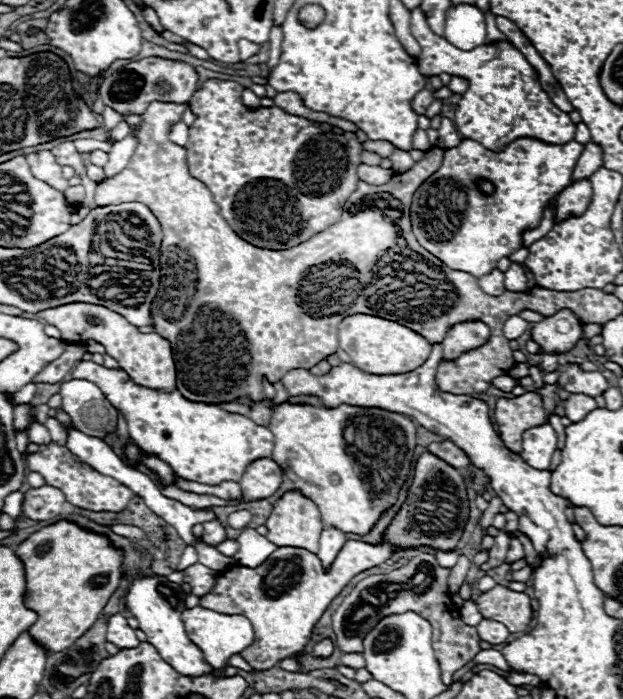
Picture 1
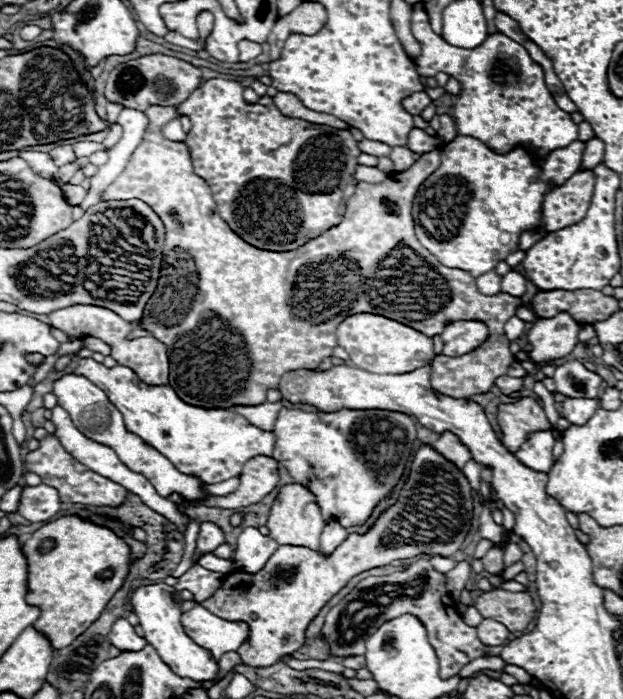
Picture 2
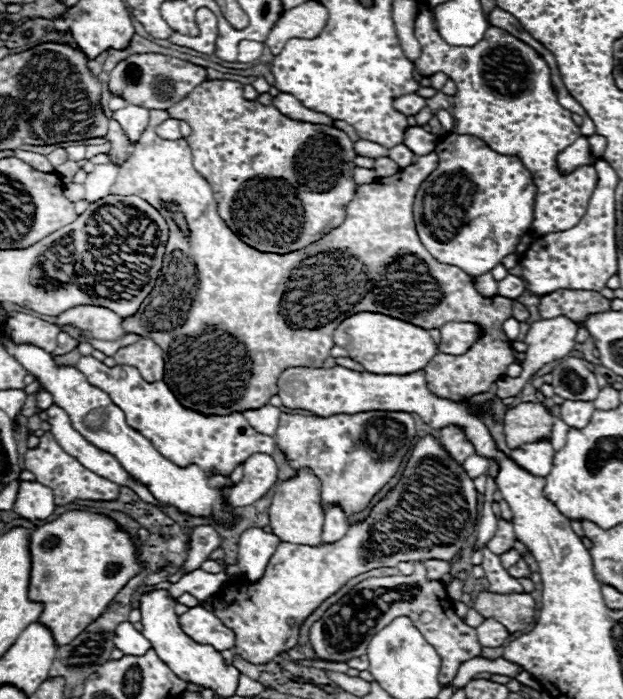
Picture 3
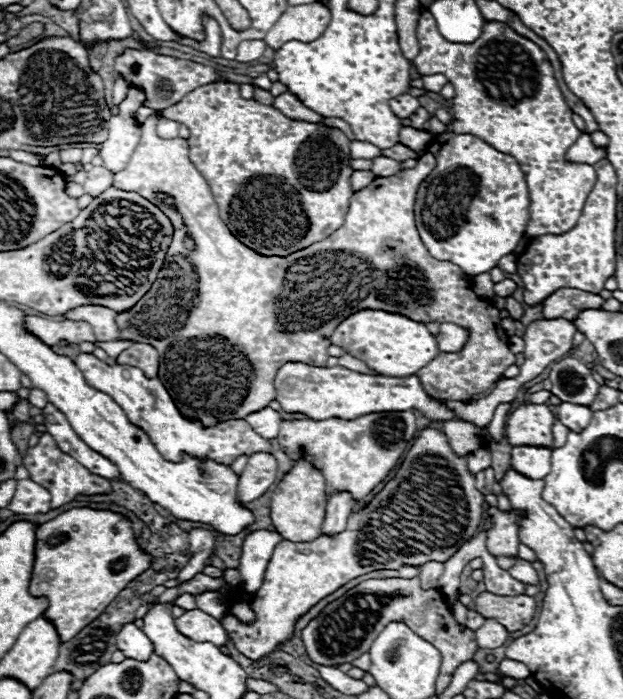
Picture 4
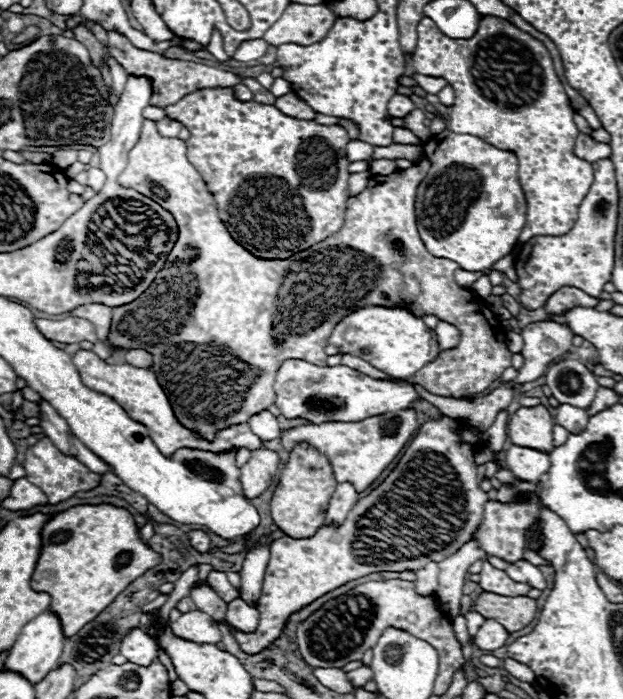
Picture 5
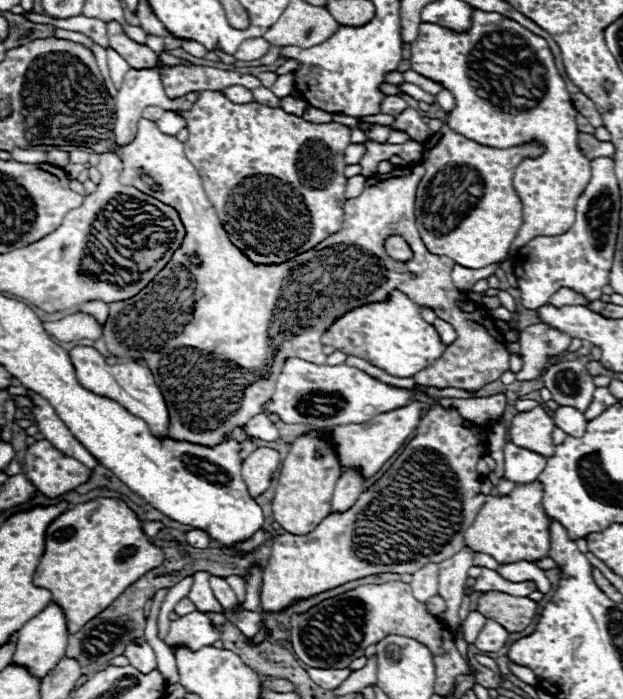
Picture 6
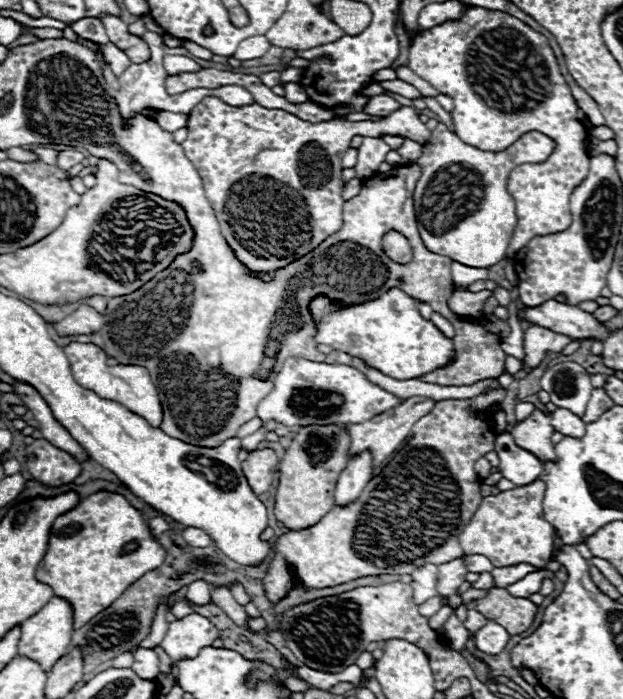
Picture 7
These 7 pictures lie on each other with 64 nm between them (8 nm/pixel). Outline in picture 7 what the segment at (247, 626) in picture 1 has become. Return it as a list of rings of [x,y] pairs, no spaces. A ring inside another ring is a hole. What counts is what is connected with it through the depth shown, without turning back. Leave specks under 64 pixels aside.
[[[192,612],[190,616],[180,618],[168,626],[160,646],[174,662],[180,662],[184,658],[198,656],[198,652],[206,646],[212,646],[216,638],[218,630],[214,624],[208,618]]]

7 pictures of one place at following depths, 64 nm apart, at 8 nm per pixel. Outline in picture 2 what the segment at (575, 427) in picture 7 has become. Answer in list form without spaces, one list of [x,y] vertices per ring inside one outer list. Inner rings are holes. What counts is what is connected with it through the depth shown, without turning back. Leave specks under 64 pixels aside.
[[[566,398],[562,402],[562,418],[566,418],[570,424],[582,426],[598,408],[598,402],[590,398]]]

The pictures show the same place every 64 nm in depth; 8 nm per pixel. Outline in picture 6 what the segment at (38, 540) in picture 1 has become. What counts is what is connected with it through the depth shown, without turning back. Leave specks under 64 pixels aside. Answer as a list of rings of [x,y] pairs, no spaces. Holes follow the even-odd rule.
[[[94,498],[84,504],[76,504],[60,514],[46,530],[46,550],[36,568],[34,584],[48,588],[52,600],[64,610],[70,634],[78,632],[88,620],[108,608],[134,580],[144,576],[148,570],[160,566],[164,552],[150,542],[142,530],[142,522],[120,498]]]

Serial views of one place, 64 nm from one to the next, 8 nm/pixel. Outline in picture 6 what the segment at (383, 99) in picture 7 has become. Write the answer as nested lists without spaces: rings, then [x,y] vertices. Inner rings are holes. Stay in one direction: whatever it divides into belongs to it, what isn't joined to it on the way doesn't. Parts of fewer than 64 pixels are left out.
[[[386,96],[386,100],[382,100],[382,104],[380,104],[380,112],[390,114],[390,116],[396,116],[406,108],[408,108],[408,104],[400,96]]]

